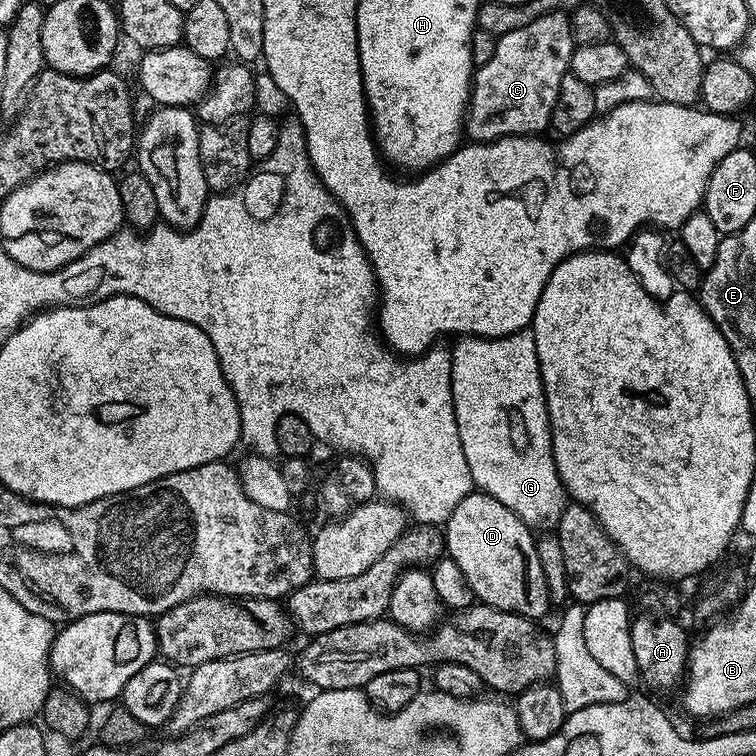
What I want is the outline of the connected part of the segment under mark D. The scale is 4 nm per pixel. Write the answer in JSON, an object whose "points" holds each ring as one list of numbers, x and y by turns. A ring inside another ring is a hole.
{"points":[[474,490,450,514,446,522,446,552,458,564,466,582,471,586,475,599,500,612,513,612,519,616,527,616,536,622,549,615,550,597,548,583,542,574,542,562,536,549,537,537,532,536,533,529,521,520,514,510,502,506,498,498,488,496,485,492]]}

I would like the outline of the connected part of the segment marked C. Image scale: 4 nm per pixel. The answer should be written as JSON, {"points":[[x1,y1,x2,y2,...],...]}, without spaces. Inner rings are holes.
{"points":[[553,10,553,11,547,12,546,14,542,14,538,18,534,18,534,22,530,22,526,26,518,26,518,30,510,30,510,34,506,34,505,36,499,37,499,39,497,39,497,41,496,41,496,49,494,50,494,58,490,58,490,62,486,62,485,64,479,65,479,67,477,67,475,69,474,81,473,81,472,90,470,93,470,113,468,116,468,132,469,132,469,134,471,132,471,134,472,134,471,139,473,141,487,142,490,140,498,140,502,136,530,136,533,134,540,134,540,133,543,133,542,130,544,127,547,129,549,127,549,125,551,125,552,110,554,108,554,102,556,101,556,98,558,96,558,86,562,82,562,78,566,75,569,75,570,65,572,63,572,49,574,47,574,39,573,39,573,35,572,35,572,21,570,19,569,13,568,12,564,13,564,12,560,12,560,11,561,10]]}

